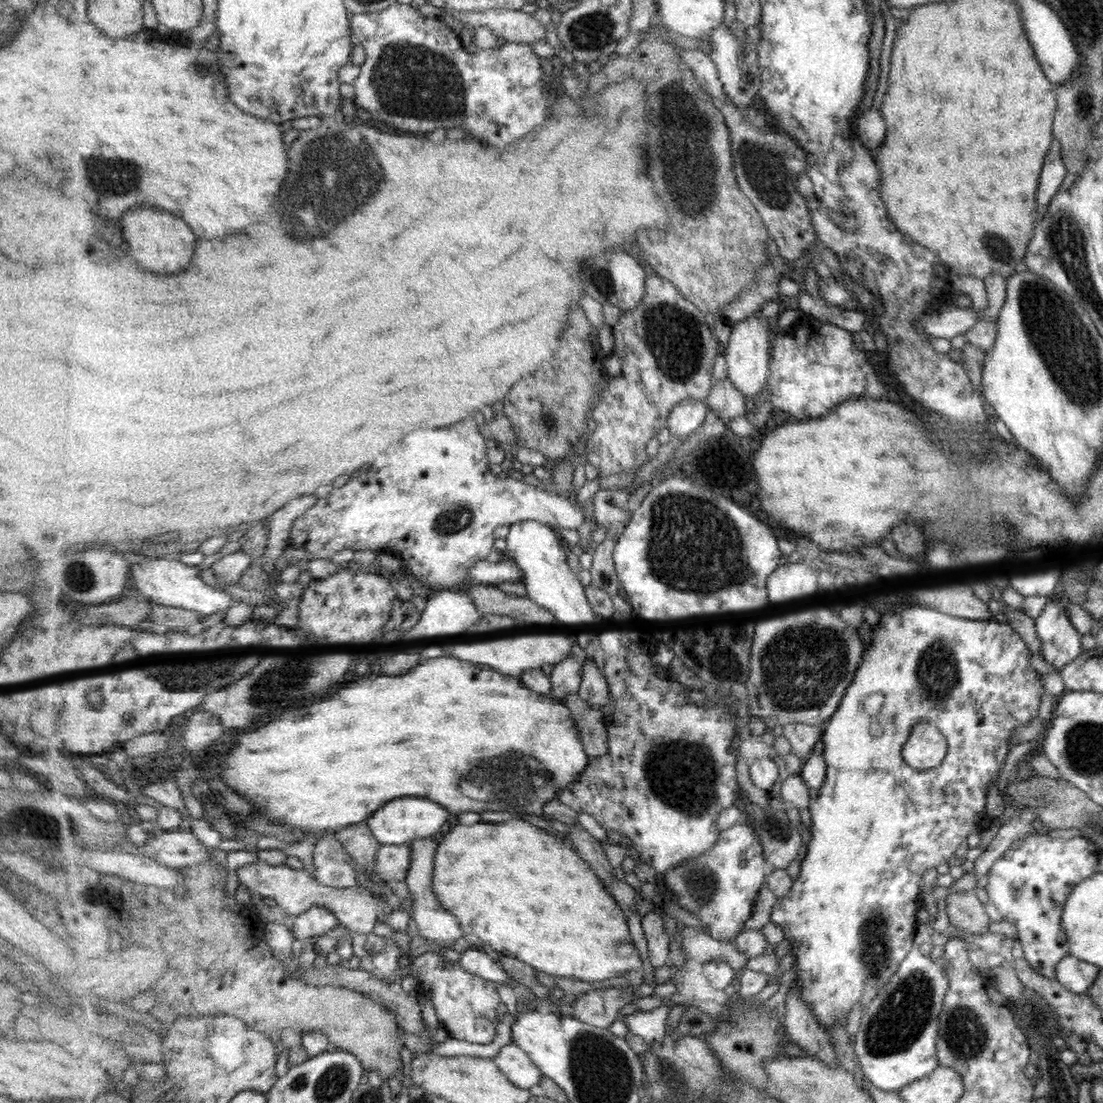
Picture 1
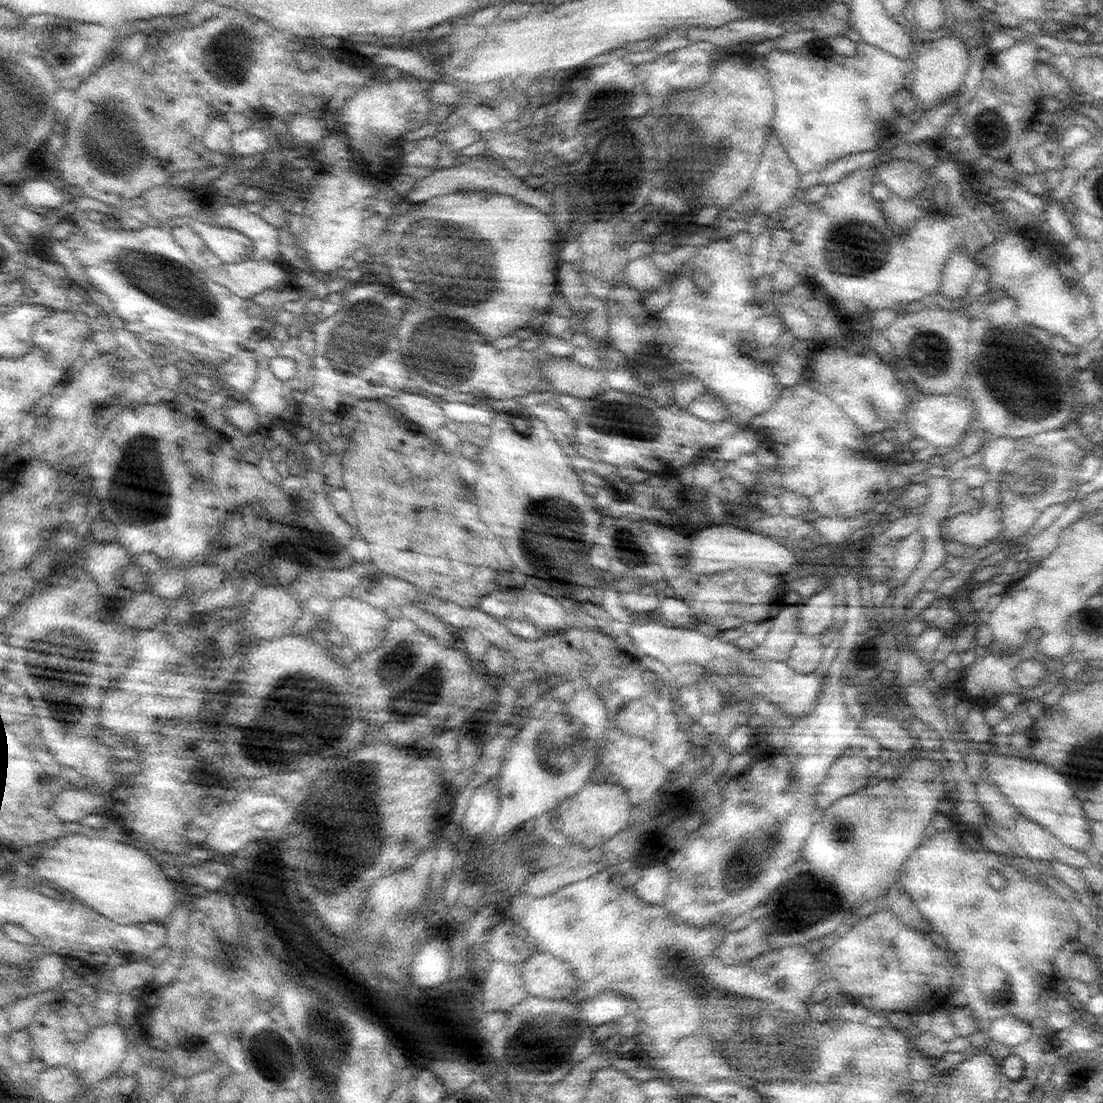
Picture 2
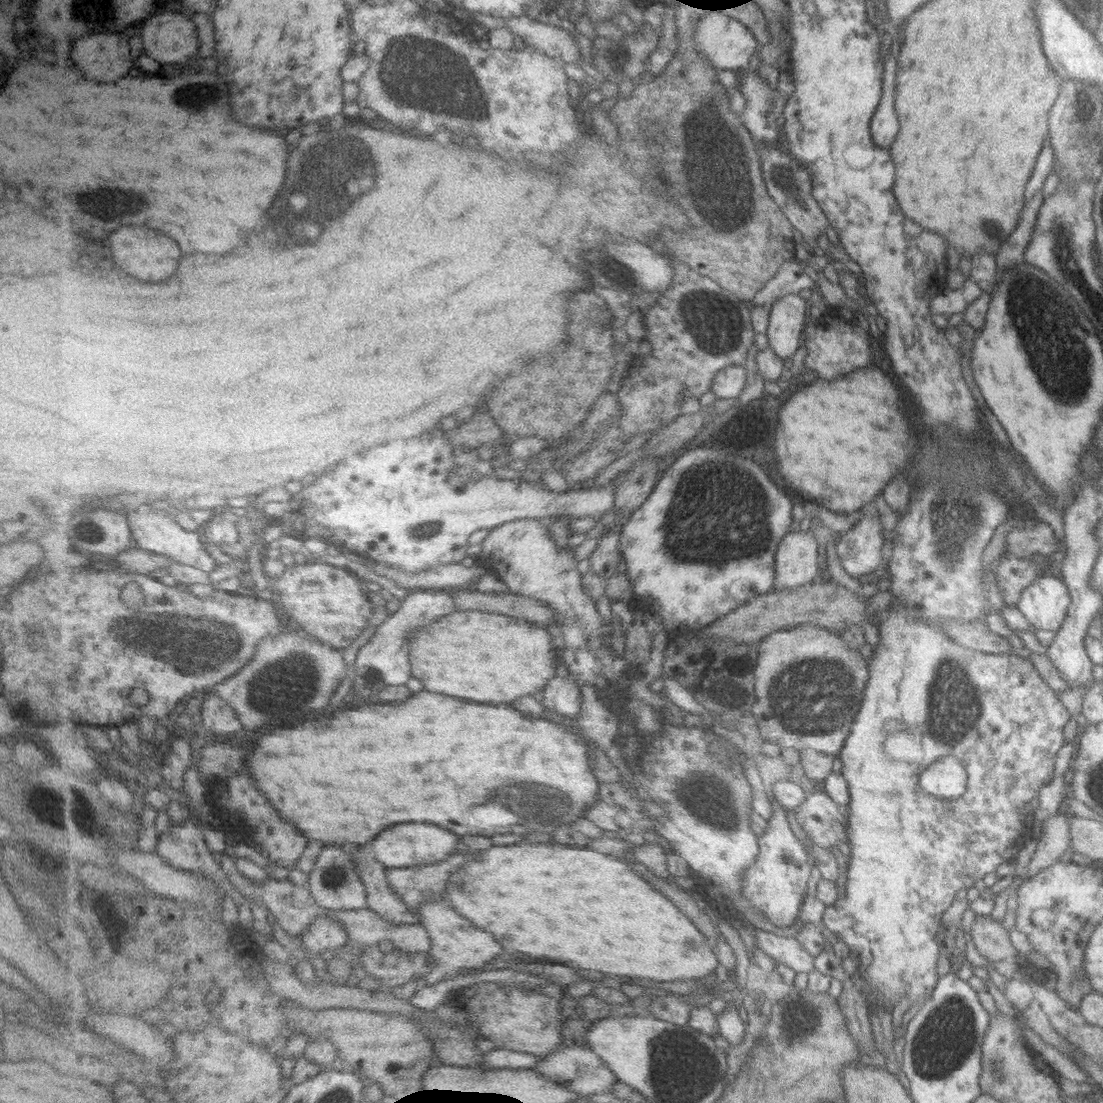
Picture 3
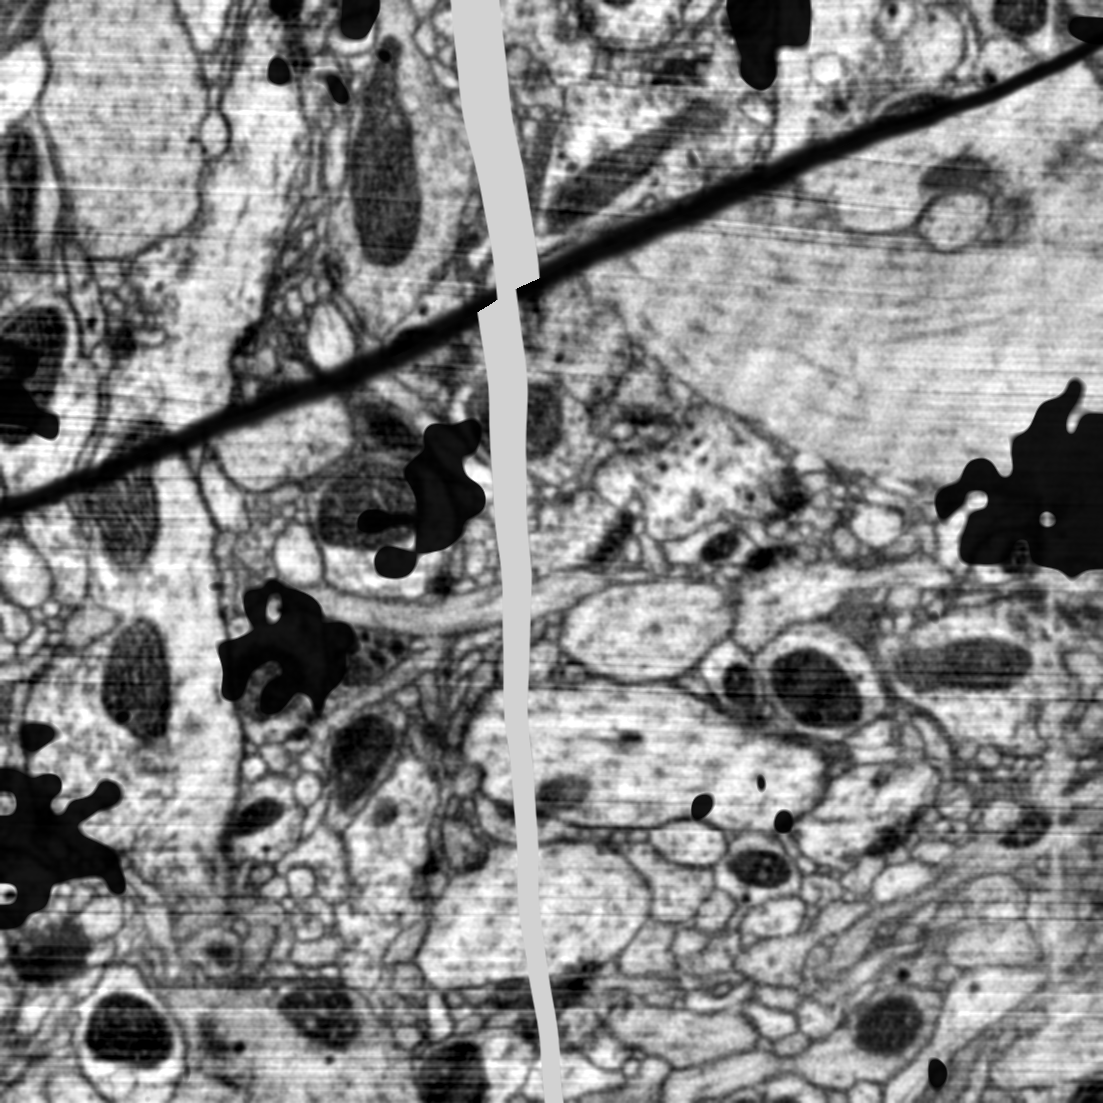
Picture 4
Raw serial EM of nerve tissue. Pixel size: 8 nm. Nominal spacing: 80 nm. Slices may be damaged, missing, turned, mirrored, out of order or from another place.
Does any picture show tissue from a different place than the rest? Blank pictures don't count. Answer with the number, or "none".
2

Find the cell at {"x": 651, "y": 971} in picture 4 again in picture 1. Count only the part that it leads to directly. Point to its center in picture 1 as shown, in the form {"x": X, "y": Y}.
{"x": 436, "y": 925}

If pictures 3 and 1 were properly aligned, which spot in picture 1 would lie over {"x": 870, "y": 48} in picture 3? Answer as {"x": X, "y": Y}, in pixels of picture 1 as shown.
{"x": 857, "y": 40}

